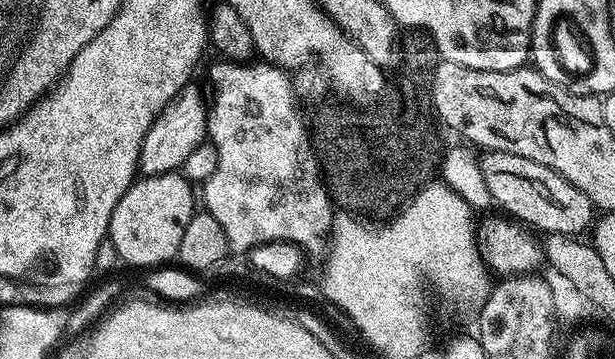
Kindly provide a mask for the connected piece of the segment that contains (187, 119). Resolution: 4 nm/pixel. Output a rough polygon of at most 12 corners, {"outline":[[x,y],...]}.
{"outline":[[196,82],[166,105],[142,142],[139,171],[183,169],[205,143],[209,101]]}

